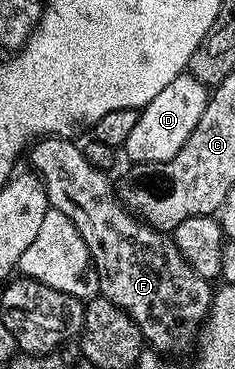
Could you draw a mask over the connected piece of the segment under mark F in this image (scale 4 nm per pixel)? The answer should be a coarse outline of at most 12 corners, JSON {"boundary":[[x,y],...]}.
{"boundary":[[79,142],[31,144],[99,294],[151,350],[193,346],[214,287],[121,203]]}

